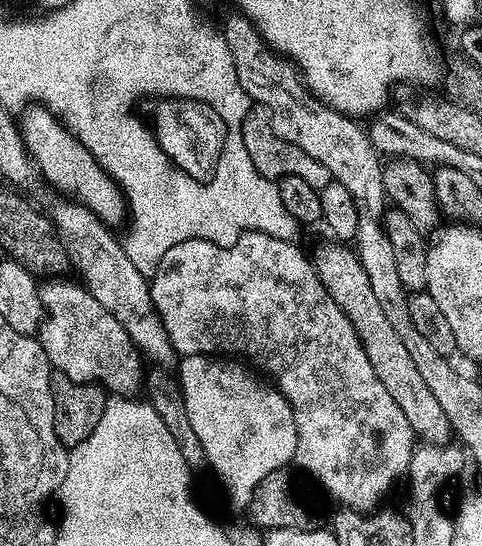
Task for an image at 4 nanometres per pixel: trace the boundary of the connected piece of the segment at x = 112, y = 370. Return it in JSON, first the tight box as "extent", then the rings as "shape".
{"extent":[39,280,143,395],"shape":[[[46,280],[39,289],[44,313],[39,340],[50,366],[67,379],[100,385],[113,395],[136,394],[136,389],[140,390],[143,385],[143,358],[134,347],[127,331],[123,331],[119,319],[115,319],[115,315],[111,315],[111,311],[107,311],[107,307],[103,307],[103,303],[99,303],[99,299],[95,299],[95,295],[91,295],[84,284],[76,280],[65,280]]]}

